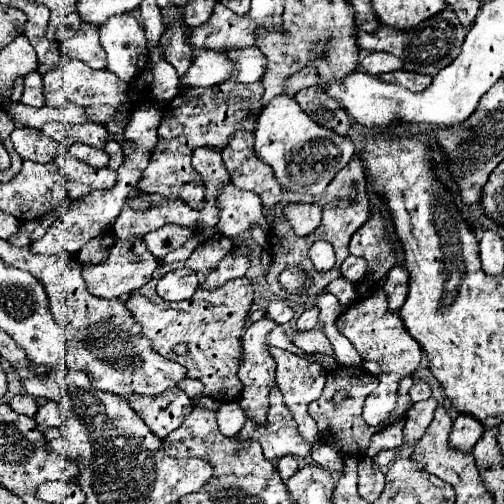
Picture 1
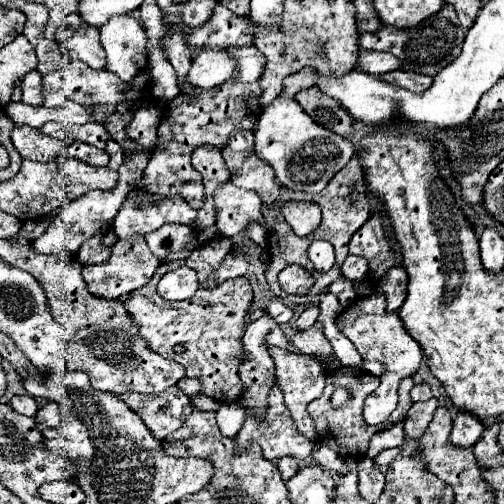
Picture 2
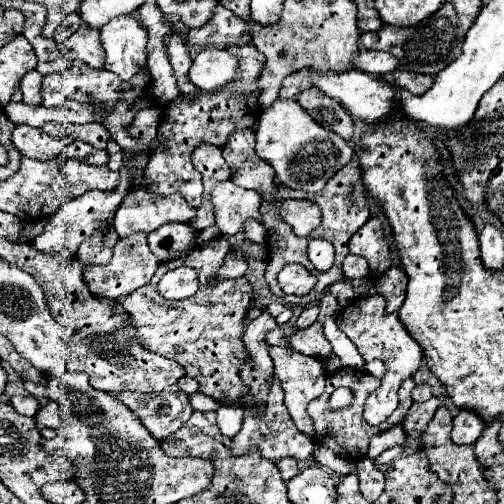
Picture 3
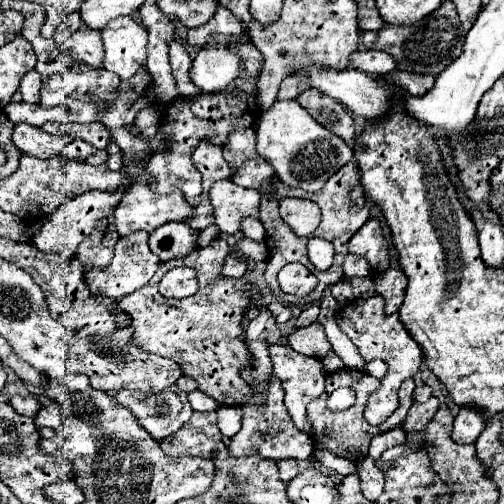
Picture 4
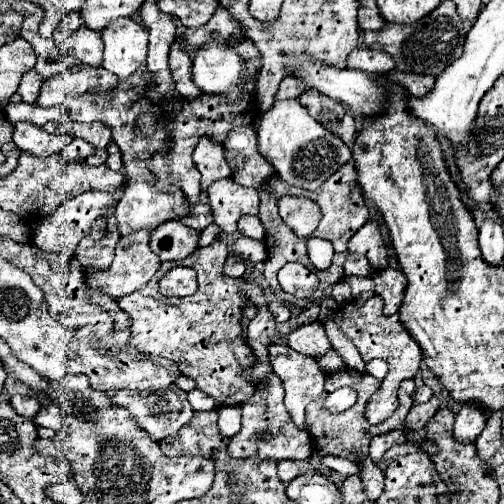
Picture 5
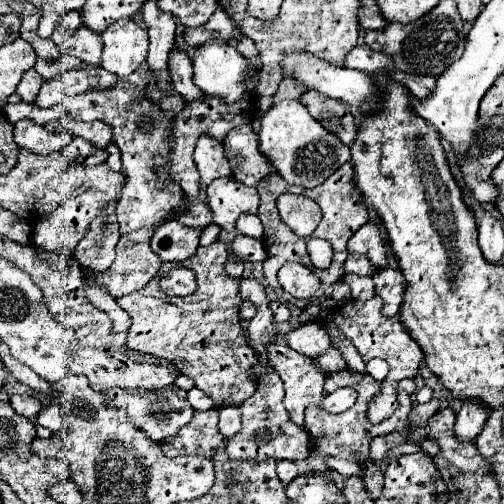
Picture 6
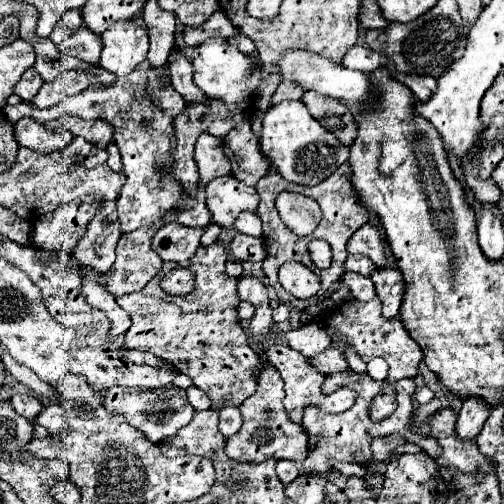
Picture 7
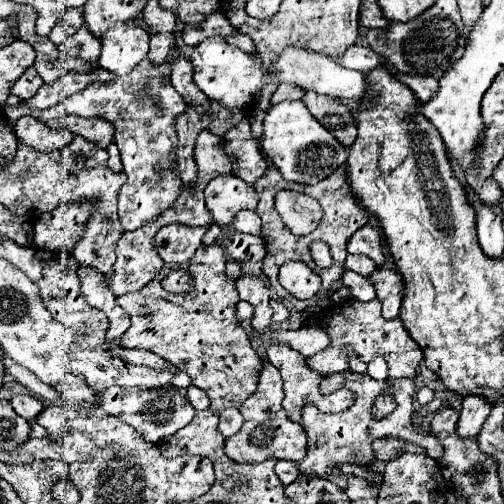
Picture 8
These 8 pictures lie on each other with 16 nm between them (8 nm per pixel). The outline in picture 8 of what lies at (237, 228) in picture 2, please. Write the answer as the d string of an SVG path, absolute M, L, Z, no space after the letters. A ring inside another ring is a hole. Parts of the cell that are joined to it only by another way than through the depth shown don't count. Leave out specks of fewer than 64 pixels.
M218 176L210 180L206 186L206 206L212 212L216 224L230 228L232 220L240 210L256 210L258 194L252 186L244 184L244 180L236 180L236 176Z

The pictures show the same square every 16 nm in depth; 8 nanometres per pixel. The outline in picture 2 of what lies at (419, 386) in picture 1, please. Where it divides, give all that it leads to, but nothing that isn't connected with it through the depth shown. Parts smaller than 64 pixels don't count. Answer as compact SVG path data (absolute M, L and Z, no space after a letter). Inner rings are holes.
M426 382L414 384L414 388L410 390L410 398L412 398L412 402L422 402L422 400L432 398L432 394L430 394L430 386L428 386Z

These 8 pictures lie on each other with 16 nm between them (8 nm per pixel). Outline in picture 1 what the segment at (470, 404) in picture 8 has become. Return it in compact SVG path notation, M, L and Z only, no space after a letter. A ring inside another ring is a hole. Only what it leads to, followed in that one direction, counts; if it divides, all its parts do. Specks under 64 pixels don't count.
M458 416L454 420L454 426L452 426L448 440L450 440L452 448L462 450L462 452L470 452L476 446L476 442L480 440L482 434L484 434L484 428L482 428L482 424L478 424L476 418Z

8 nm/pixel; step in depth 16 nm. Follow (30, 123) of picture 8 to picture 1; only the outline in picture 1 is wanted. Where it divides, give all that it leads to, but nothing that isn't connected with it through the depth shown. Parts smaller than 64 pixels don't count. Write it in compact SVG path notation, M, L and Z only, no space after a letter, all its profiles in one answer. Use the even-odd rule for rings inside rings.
M16 128L10 136L16 152L22 160L32 160L40 164L48 164L54 160L56 152L60 150L60 144L56 140L50 140L36 128Z

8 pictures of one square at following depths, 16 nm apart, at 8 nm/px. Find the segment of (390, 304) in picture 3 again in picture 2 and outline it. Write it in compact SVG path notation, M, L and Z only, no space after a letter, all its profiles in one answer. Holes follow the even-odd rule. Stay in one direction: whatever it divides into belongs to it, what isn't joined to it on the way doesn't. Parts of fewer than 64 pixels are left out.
M394 266L388 270L388 276L384 276L384 280L380 280L378 290L386 294L388 300L388 312L396 312L404 300L406 300L406 292L408 292L408 272L402 266Z

